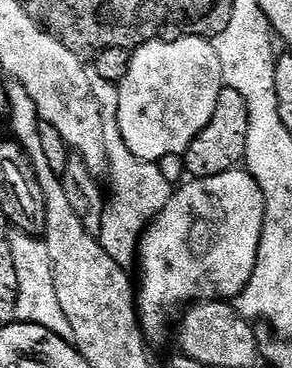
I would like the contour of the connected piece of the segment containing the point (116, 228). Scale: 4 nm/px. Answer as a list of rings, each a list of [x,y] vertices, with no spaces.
[[[94,65],[87,67],[87,76],[93,89],[93,97],[97,97],[97,105],[101,109],[101,121],[105,121],[105,149],[108,176],[109,180],[111,179],[109,200],[102,215],[102,227],[97,238],[109,257],[127,271],[136,264],[137,244],[143,232],[171,200],[173,185],[165,180],[158,163],[146,162],[141,157],[133,157],[133,153],[129,153],[129,145],[125,145],[125,137],[121,137],[121,129],[117,125],[118,86],[102,78]]]

